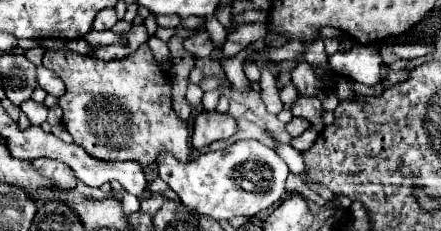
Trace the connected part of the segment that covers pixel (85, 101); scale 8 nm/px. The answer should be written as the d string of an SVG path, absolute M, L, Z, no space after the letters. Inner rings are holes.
M144 43L144 53L136 51L126 59L100 61L90 55L80 55L68 49L64 51L46 51L42 65L54 71L66 85L66 93L58 99L58 105L64 111L62 123L68 133L74 137L74 143L84 147L86 153L102 161L140 161L144 167L154 163L158 153L170 153L178 161L188 161L190 155L190 133L188 125L178 119L172 109L172 81L168 73L162 73L160 63L154 59L150 47Z

